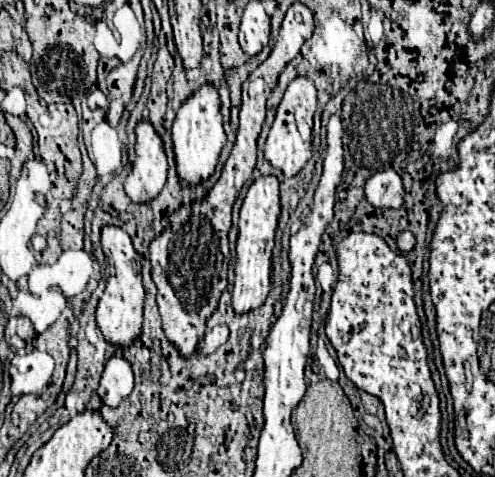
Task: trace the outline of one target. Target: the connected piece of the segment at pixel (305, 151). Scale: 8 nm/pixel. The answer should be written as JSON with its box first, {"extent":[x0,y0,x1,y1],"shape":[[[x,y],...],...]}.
{"extent":[265,77,317,177],"shape":[[[297,77],[285,89],[283,101],[277,107],[271,131],[265,141],[265,159],[281,169],[285,177],[293,177],[303,169],[307,159],[311,157],[311,129],[313,129],[313,113],[317,107],[317,91],[315,85],[307,77]]]}

